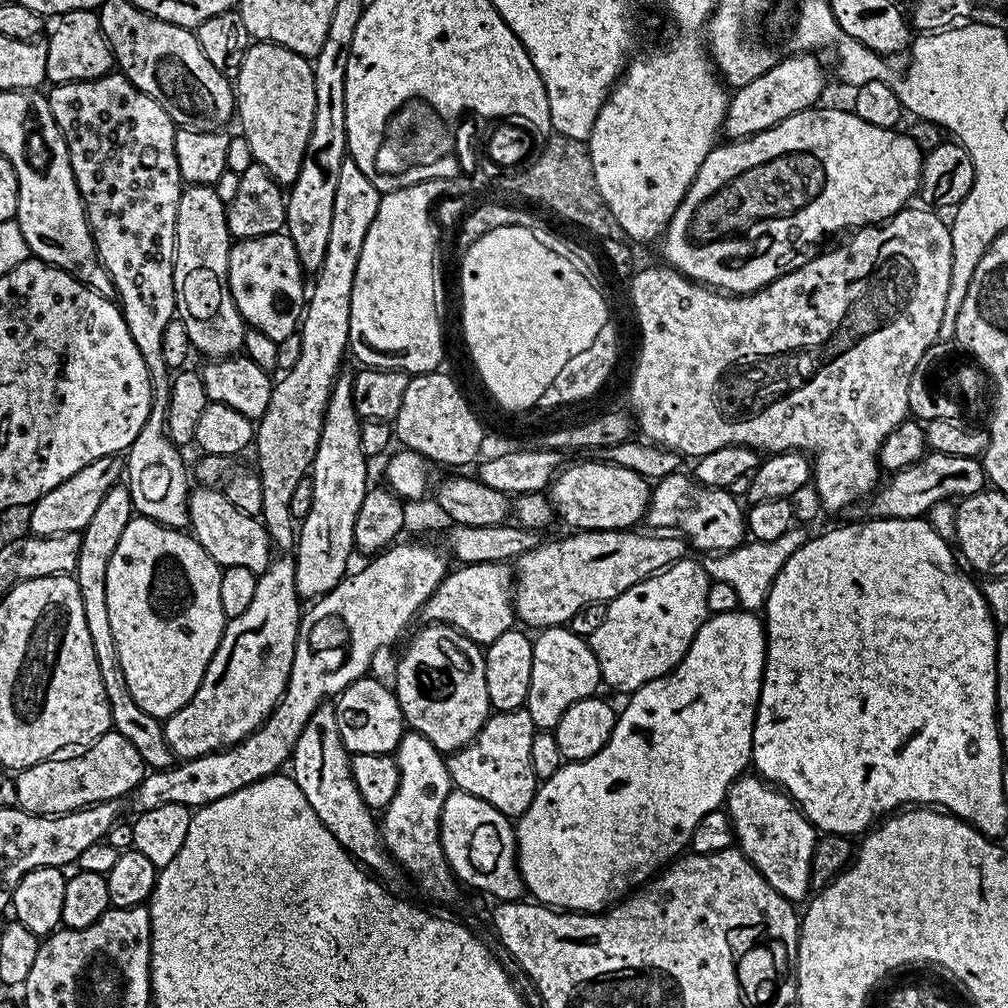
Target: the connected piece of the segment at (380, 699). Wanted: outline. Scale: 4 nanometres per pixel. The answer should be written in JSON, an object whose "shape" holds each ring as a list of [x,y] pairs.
{"shape":[[[368,679],[354,681],[345,692],[335,697],[338,734],[342,734],[342,742],[348,747],[349,753],[395,753],[400,745],[400,737],[406,731],[400,704],[396,701],[395,691],[389,685],[387,688],[380,680]]]}

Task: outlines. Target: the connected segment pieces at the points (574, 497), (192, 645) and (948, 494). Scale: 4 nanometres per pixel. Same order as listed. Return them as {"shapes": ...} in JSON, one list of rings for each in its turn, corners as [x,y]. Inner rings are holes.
{"shapes":[[[[603,459],[584,460],[563,469],[550,485],[550,503],[555,515],[569,524],[569,529],[585,532],[632,530],[645,519],[650,495],[649,481],[634,470],[626,470]]],[[[137,515],[122,530],[122,539],[118,541],[118,550],[114,550],[114,558],[110,558],[110,570],[106,570],[106,607],[110,610],[110,630],[114,630],[114,646],[118,646],[118,662],[122,662],[122,674],[126,674],[126,686],[130,686],[130,694],[146,714],[157,718],[167,718],[175,714],[198,690],[202,678],[206,674],[206,666],[210,658],[220,645],[220,639],[224,633],[226,617],[222,610],[222,598],[218,595],[220,585],[220,573],[222,569],[219,564],[202,550],[202,546],[196,541],[196,537],[187,531],[178,528],[167,528],[153,520],[147,520],[145,516]]],[[[929,451],[917,464],[891,473],[887,479],[863,501],[865,517],[874,520],[914,520],[923,517],[936,504],[974,494],[986,484],[979,459],[971,456],[947,456],[934,451]]]]}

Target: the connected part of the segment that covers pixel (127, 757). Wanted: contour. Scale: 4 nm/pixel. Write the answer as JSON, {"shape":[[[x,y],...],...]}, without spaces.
{"shape":[[[114,730],[93,740],[81,752],[84,752],[81,756],[68,754],[19,769],[14,776],[19,807],[36,816],[62,816],[65,812],[100,804],[104,800],[127,797],[146,775],[146,765],[138,750],[134,750],[134,746]]]}

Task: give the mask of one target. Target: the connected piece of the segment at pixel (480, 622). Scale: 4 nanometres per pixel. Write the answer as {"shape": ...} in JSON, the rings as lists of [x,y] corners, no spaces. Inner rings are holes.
{"shape":[[[507,563],[466,564],[449,571],[444,581],[436,587],[432,597],[424,603],[425,621],[451,624],[462,634],[481,646],[502,638],[513,631],[514,624],[514,572]]]}

